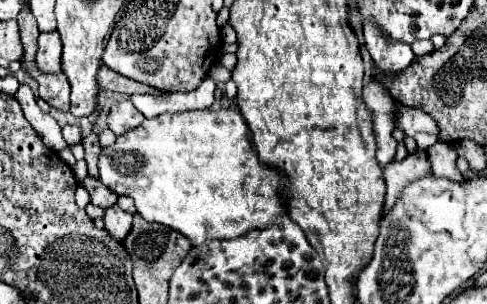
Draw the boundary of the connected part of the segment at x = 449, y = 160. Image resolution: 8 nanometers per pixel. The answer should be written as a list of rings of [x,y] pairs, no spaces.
[[[437,142],[427,149],[431,163],[431,172],[440,178],[447,178],[453,182],[464,182],[464,176],[456,166],[458,158],[457,148],[453,144]]]

